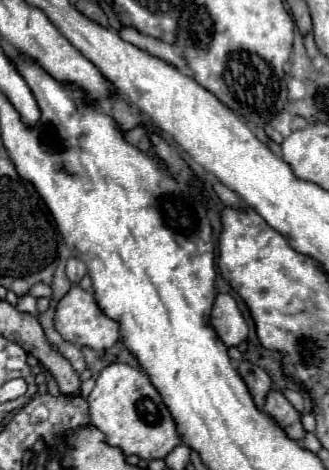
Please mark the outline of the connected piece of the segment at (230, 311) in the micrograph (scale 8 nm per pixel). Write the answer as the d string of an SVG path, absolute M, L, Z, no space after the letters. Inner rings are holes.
M218 295L210 313L210 323L226 347L234 347L248 337L248 325L232 295Z

